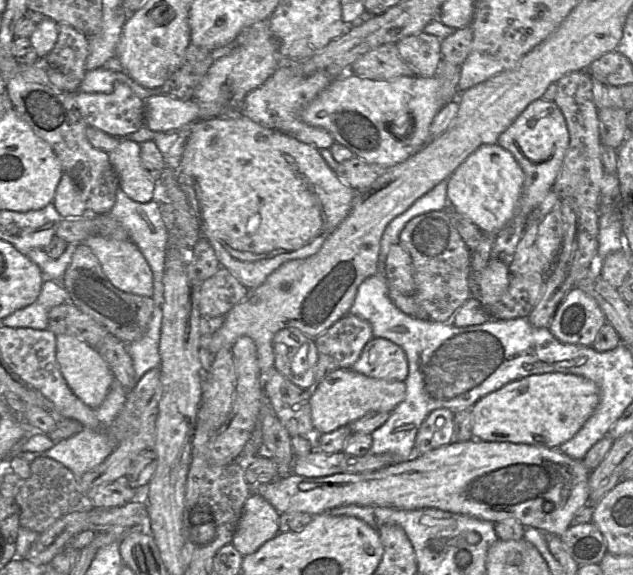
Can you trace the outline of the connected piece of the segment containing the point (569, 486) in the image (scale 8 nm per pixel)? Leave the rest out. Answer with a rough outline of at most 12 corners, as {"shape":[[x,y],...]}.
{"shape":[[452,441],[374,471],[251,488],[280,514],[435,507],[561,536],[590,473]]}

